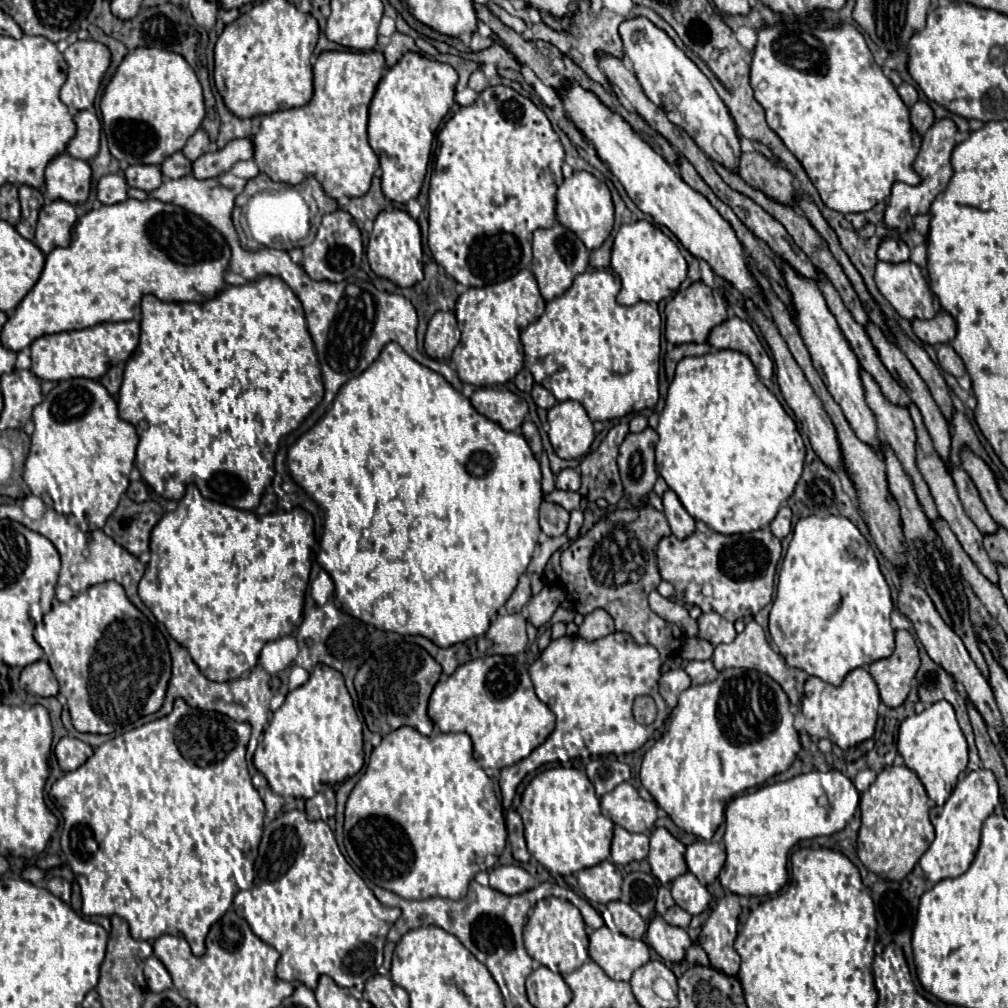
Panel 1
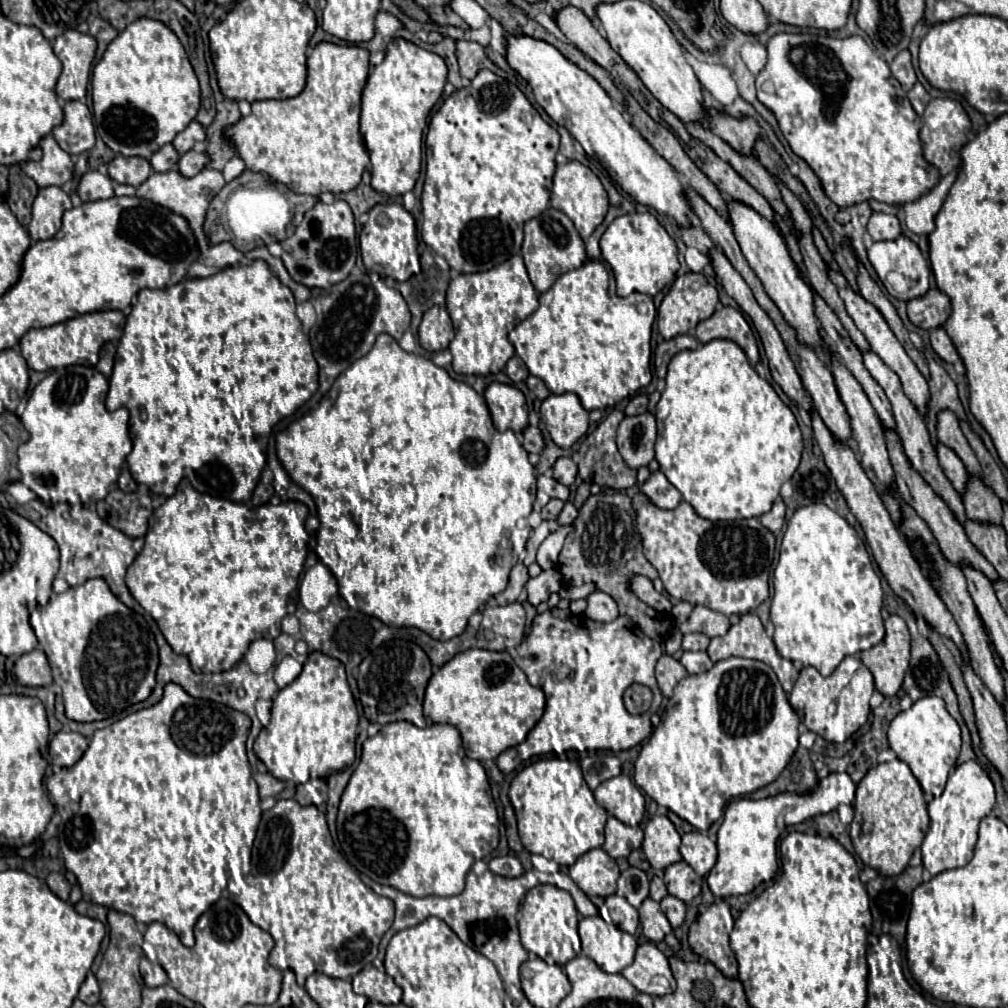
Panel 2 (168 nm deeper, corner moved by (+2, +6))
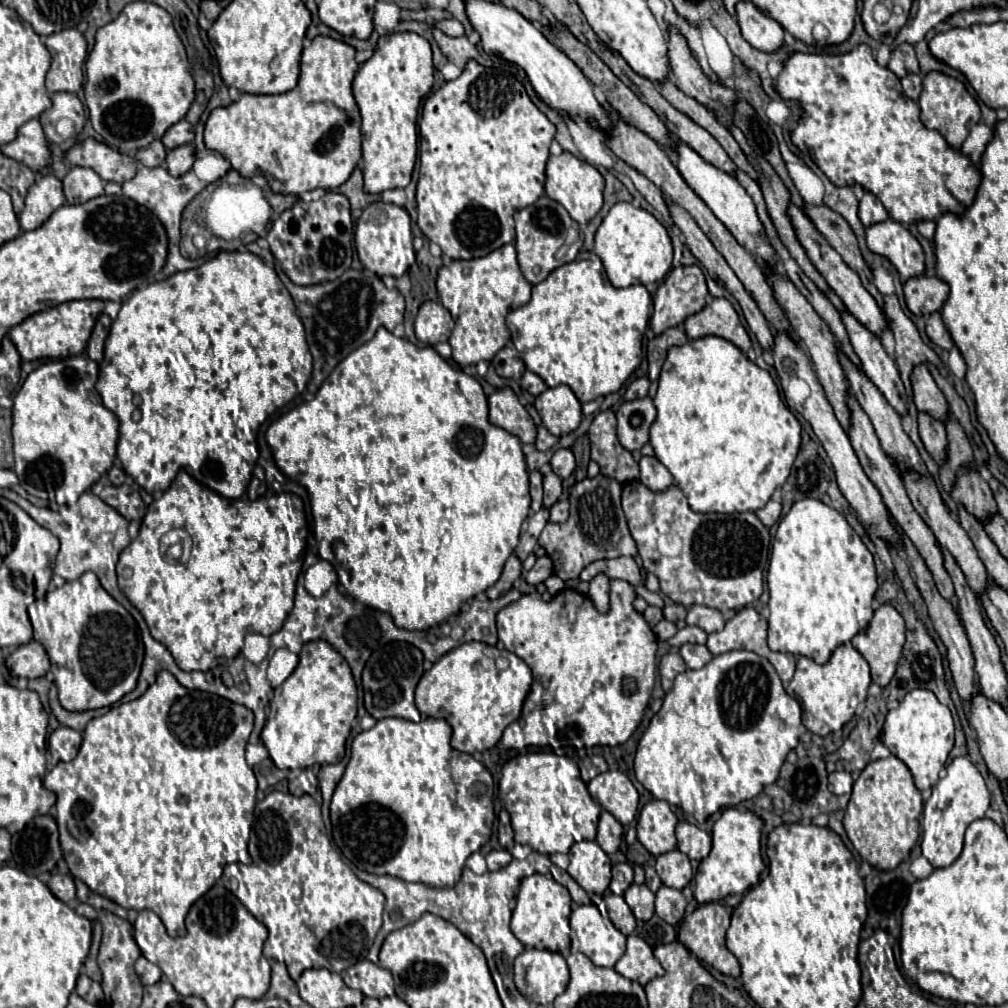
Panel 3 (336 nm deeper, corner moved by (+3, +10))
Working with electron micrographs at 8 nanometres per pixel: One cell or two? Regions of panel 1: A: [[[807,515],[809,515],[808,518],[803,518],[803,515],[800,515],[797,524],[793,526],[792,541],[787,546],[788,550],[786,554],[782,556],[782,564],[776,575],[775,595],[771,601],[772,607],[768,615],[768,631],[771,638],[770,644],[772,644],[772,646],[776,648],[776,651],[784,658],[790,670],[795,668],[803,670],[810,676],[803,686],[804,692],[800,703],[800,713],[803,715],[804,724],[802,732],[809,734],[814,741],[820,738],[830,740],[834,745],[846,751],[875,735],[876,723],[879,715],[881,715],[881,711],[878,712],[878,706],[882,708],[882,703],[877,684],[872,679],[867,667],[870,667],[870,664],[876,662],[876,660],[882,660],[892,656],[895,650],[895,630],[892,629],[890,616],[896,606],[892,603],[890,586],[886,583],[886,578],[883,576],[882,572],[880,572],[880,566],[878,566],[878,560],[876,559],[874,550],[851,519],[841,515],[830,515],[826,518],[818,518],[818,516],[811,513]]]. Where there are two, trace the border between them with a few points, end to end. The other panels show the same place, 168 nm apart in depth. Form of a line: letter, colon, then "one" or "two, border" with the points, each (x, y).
A: two, border (866, 667), (861, 666), (852, 669), (839, 685), (834, 685), (816, 675), (810, 677)

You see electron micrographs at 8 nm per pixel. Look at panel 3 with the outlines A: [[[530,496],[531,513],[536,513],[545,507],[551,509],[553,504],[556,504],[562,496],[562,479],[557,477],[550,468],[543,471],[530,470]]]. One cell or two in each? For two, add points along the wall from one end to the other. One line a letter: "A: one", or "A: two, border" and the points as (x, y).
A: two, border (543, 471), (543, 497), (541, 500), (543, 506)

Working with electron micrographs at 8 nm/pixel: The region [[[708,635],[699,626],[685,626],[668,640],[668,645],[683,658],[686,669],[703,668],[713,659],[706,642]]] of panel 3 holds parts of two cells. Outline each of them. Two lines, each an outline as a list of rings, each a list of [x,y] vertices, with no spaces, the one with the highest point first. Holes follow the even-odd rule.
[[[685,626],[683,629],[678,630],[676,634],[668,640],[668,645],[677,650],[683,644],[692,643],[706,645],[708,635],[705,630],[699,626]]]
[[[687,643],[680,646],[677,651],[683,658],[686,669],[703,668],[707,662],[713,659],[707,645]]]

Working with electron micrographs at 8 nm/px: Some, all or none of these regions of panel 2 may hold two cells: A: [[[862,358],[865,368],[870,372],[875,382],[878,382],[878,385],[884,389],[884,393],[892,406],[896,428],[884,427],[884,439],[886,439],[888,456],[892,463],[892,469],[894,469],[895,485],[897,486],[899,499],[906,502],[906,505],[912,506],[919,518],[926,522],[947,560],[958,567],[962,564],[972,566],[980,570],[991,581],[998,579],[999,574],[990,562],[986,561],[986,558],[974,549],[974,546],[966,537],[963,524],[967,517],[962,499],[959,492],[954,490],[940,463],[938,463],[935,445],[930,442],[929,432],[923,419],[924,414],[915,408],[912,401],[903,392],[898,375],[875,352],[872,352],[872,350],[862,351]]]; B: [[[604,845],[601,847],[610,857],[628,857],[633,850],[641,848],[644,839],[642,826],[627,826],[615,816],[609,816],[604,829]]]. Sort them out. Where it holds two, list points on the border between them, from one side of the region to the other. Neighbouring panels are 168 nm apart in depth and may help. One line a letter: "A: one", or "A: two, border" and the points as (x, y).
A: two, border (895, 428), (909, 463), (933, 491), (943, 499), (953, 515), (962, 524)
B: one

